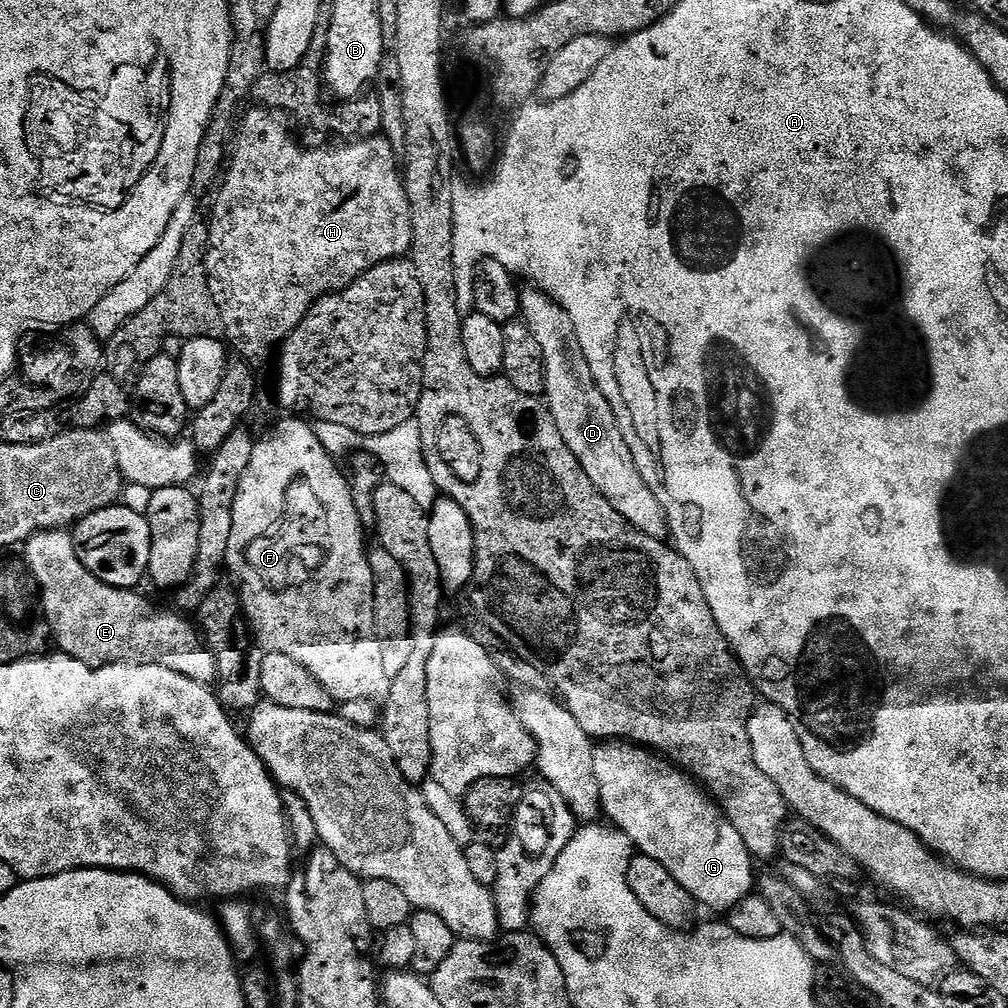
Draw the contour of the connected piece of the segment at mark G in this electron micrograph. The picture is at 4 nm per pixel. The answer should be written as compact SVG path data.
M620 738L597 743L595 749L595 774L605 815L608 814L607 819L631 838L643 855L662 862L662 866L666 866L666 870L670 870L670 874L674 874L674 878L678 878L678 882L682 882L701 905L730 910L742 902L742 898L753 895L758 884L758 872L752 869L752 852L746 842L742 842L742 834L734 830L719 804L693 777L665 757Z

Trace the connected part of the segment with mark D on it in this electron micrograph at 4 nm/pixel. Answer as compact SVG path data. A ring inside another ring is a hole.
M535 286L525 287L521 291L520 310L522 322L530 334L538 338L538 346L542 346L543 399L558 426L558 434L562 434L562 442L570 446L570 454L578 458L582 470L586 470L586 478L594 482L602 498L606 498L606 502L610 502L610 506L614 506L614 510L618 510L618 514L622 514L630 526L642 530L642 534L650 534L650 538L664 540L669 535L668 516L642 478L610 402L606 402L606 394L602 394L598 382L594 382L594 374L590 374L590 362L586 362L586 354L582 354L570 314L566 314L543 290Z

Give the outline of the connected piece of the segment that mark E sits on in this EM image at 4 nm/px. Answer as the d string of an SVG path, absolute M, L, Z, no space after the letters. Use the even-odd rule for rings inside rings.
M71 531L33 532L24 541L22 551L24 564L40 587L43 619L48 620L55 647L60 647L57 649L63 655L72 656L91 668L101 668L104 664L157 664L191 680L208 682L213 679L214 661L193 621L185 618L179 611L163 612L162 609L155 608L146 597L139 596L139 591L115 588L94 578L94 574L90 574L90 570L86 570L86 566L82 566L82 562L76 557Z

